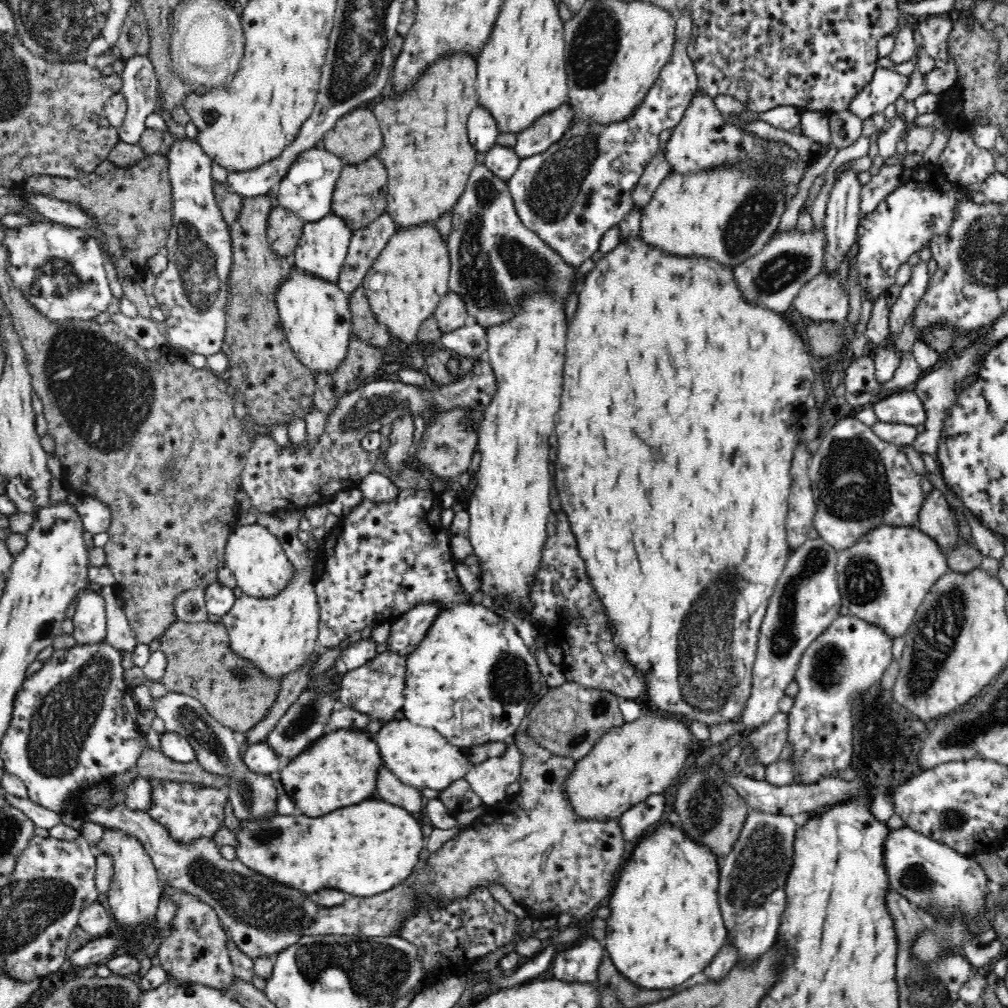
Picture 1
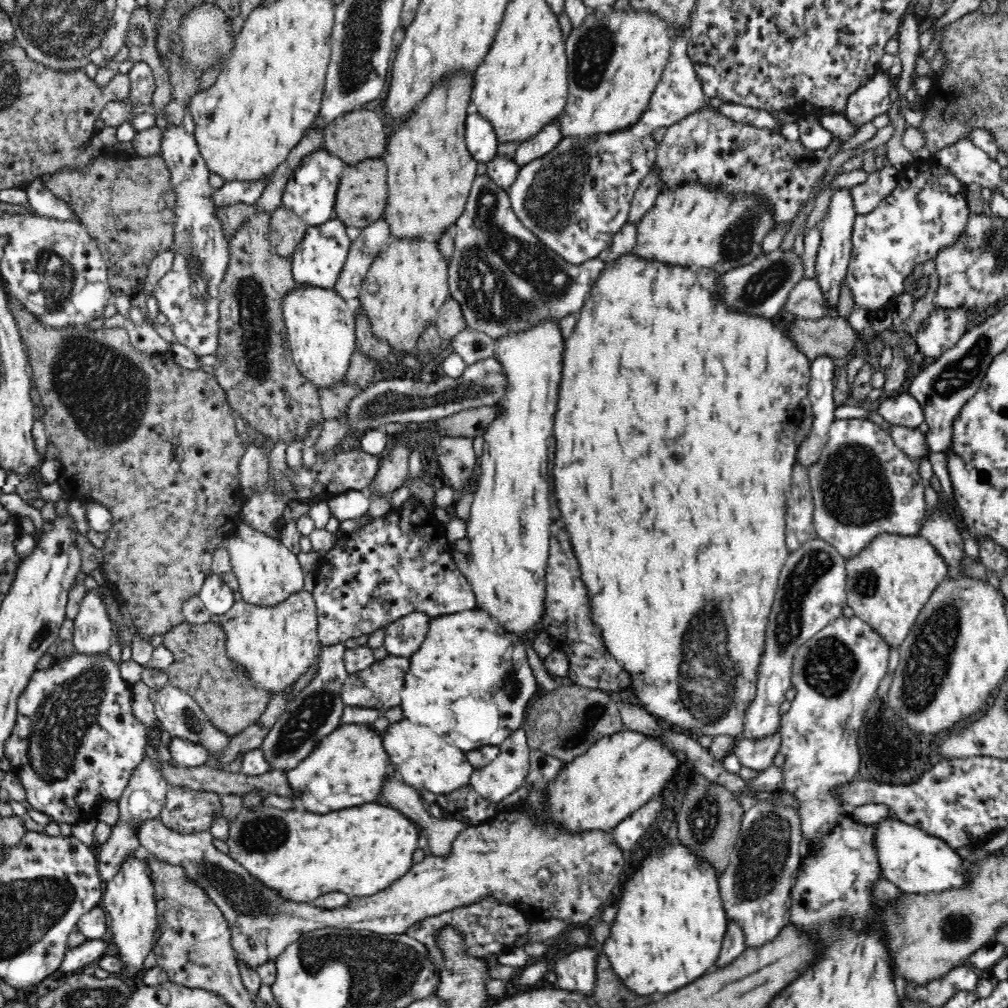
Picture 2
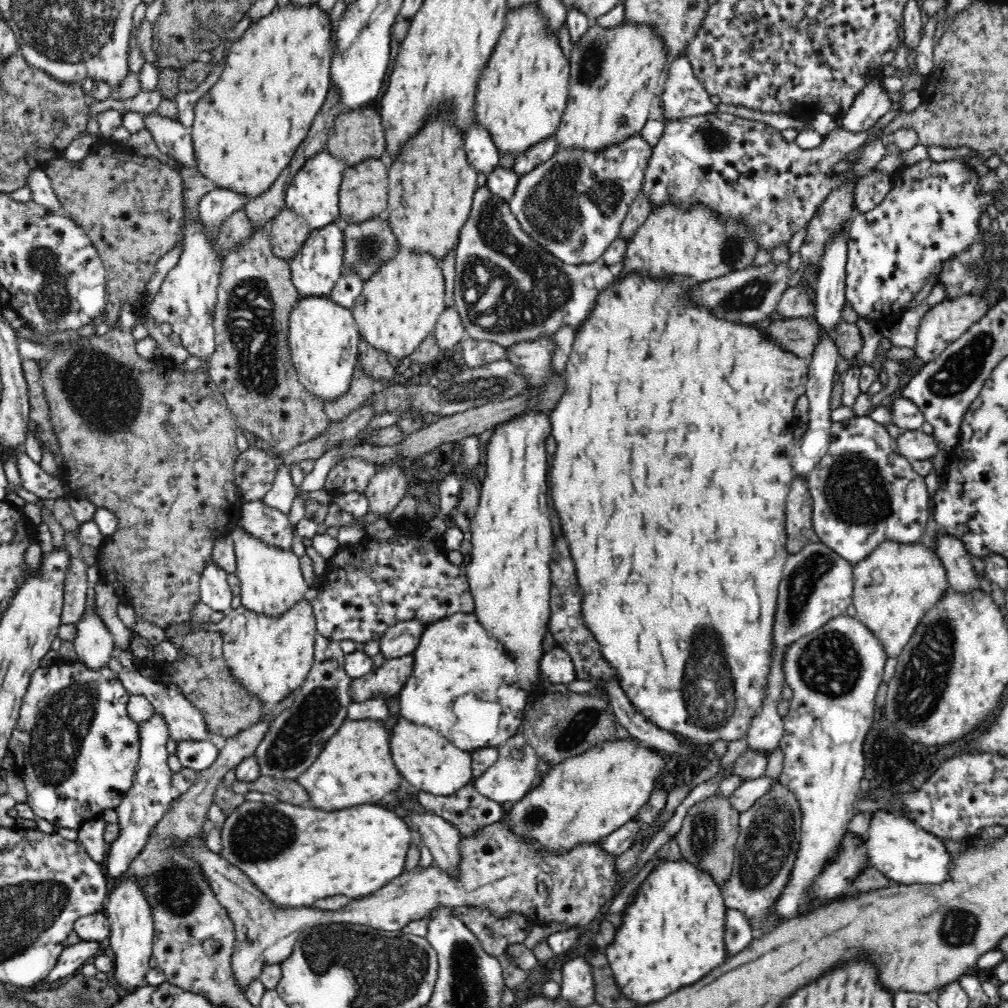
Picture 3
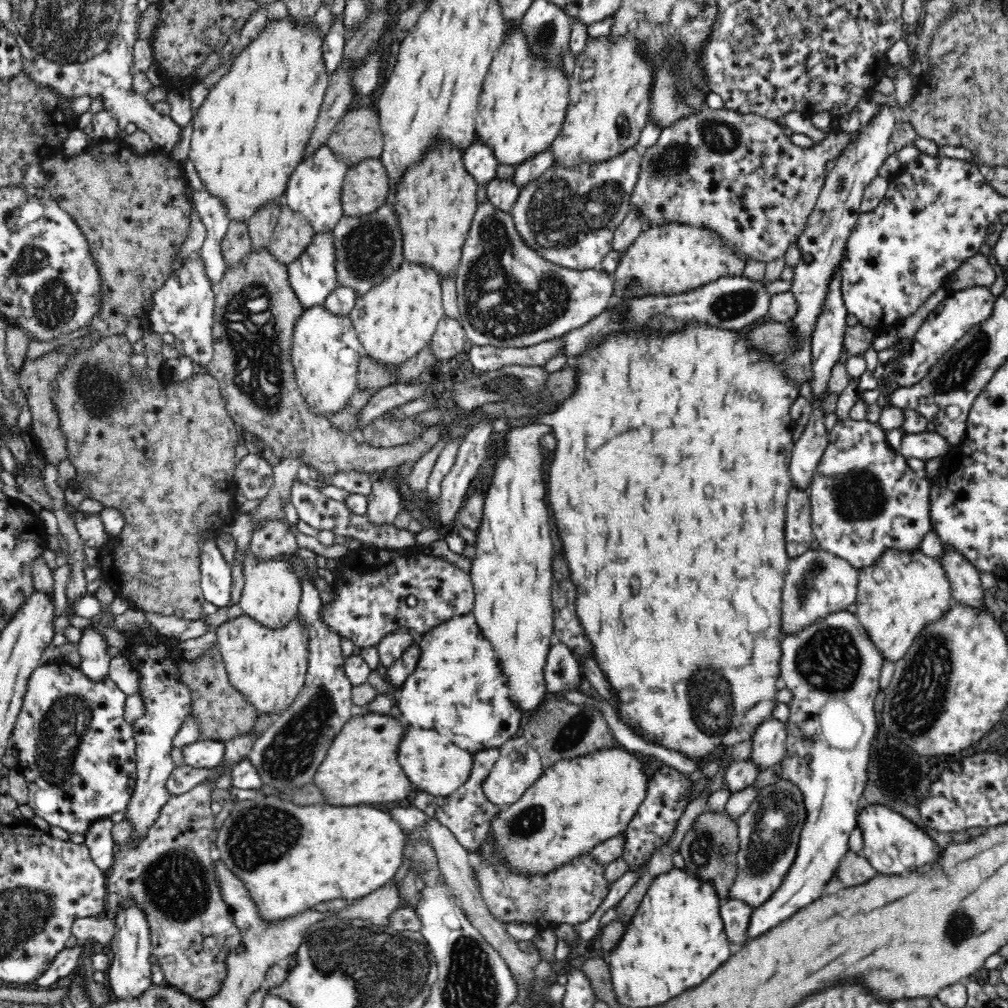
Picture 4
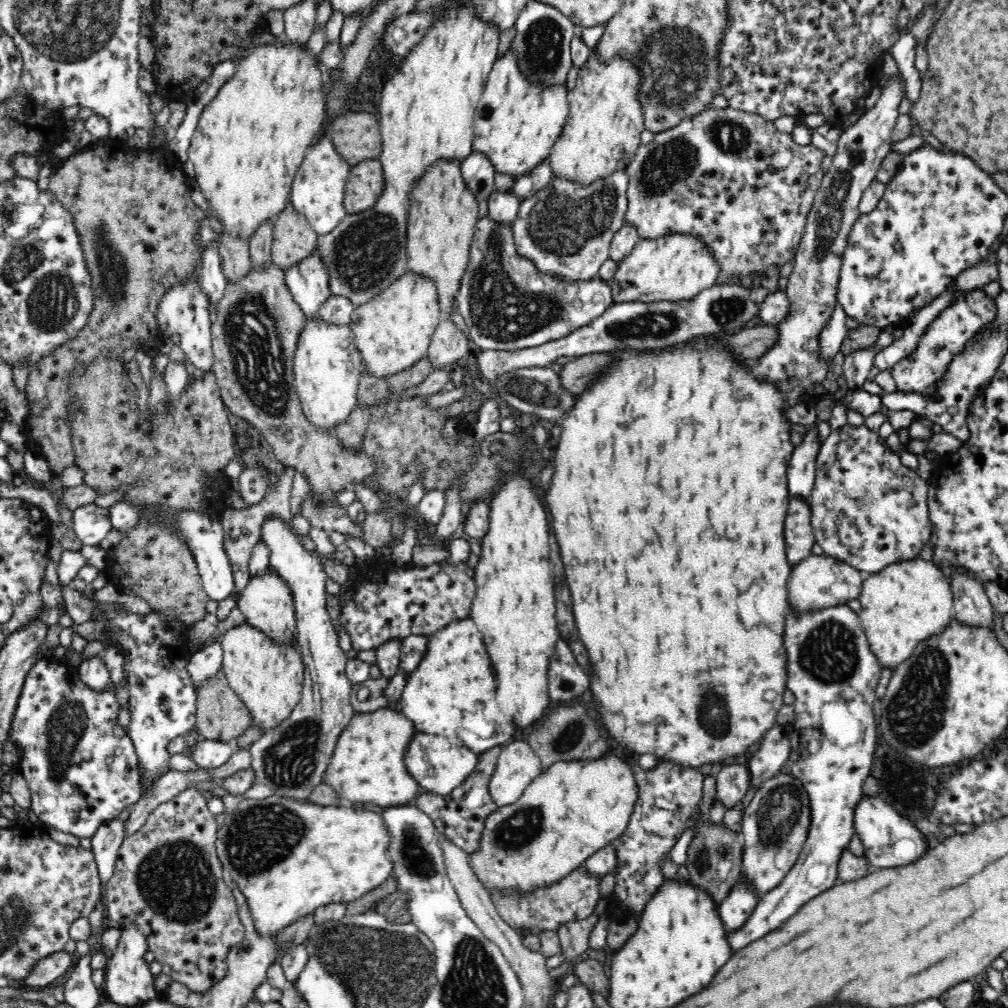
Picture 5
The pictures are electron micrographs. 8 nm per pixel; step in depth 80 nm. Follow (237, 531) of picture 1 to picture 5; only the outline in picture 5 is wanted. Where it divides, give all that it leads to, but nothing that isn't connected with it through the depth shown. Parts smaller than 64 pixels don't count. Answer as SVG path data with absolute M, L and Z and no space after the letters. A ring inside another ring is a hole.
M266 568L264 572L250 576L246 588L241 592L237 606L246 615L248 624L259 628L264 634L278 642L288 642L296 635L295 600L289 584L276 571Z

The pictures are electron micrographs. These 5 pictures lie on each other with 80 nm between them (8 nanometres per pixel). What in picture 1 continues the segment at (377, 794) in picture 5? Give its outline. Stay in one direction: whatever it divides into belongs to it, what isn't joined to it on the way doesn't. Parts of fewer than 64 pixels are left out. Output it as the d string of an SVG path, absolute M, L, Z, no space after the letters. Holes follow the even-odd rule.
M362 729L337 730L310 743L298 756L286 760L276 775L288 797L306 816L322 816L336 808L368 800L376 790L376 770L382 764L374 738Z

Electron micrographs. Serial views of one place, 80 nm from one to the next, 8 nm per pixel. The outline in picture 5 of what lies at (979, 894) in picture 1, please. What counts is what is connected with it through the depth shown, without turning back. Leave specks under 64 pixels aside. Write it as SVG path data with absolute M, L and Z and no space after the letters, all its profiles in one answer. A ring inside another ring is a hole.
M864 796L856 805L854 828L863 844L864 856L880 869L912 864L922 858L922 854L926 854L932 846L928 845L926 836L918 830L913 821L898 813L880 797Z

